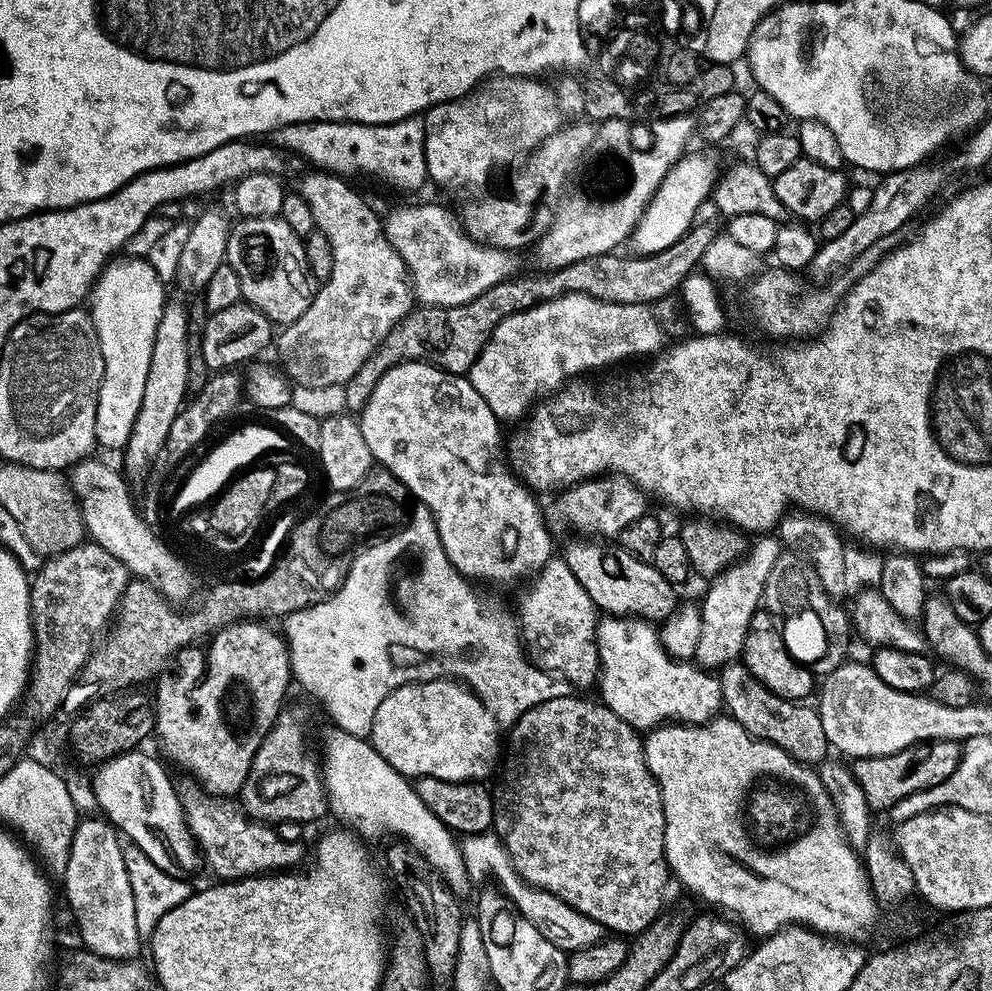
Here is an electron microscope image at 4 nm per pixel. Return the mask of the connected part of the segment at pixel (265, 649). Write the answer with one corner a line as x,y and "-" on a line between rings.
256,618
244,619
229,622
219,629
207,641
209,644
204,656
193,650
185,651
179,657
180,669
176,677
157,690
156,698
154,694
154,736
160,739
163,759
173,760
178,767
185,768
207,795
221,798
235,797
246,782
250,762
254,762
254,754
258,754
262,738
266,738
285,707
288,680
290,684
293,679
292,664
288,661
288,641
268,625
271,623

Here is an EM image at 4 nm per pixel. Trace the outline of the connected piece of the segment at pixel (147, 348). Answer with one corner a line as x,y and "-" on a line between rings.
132,257
111,261
93,284
88,310
98,334
104,366
95,410
95,436
102,448
120,450
129,440
142,404
154,335
168,301
164,288
165,283
146,258

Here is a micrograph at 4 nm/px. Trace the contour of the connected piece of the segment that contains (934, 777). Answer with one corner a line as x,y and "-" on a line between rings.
933,740
923,744
911,744
898,754
871,756
865,760
856,760
851,765
852,773
858,778
866,794
866,802
873,810
889,810
900,799
918,791
930,790
945,782
958,769
962,748
955,740

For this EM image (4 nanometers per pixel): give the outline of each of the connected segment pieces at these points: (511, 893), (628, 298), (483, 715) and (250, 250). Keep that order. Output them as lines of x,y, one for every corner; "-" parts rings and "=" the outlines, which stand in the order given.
491,831
482,832
479,836
464,836
459,841
459,847
469,881
497,880
500,883
499,891
501,893
504,891
508,895
509,902
520,911
521,918
536,931
534,933
537,937
553,943
558,950
562,950
565,954
576,952
586,946
600,944
605,940
606,929
598,922
594,922
594,918
586,918
586,914
574,910
574,906
562,902
554,894
526,883
514,870
499,836
=
693,223
685,236
665,252
653,256
633,255
633,260
623,260
620,254
591,256
582,262
571,264
559,272
545,275
545,280
518,280
505,282
483,292
476,300
453,308
413,307
406,318
402,318
386,334
386,338
376,347
374,354
358,366
358,374
343,385
344,404
349,413
358,414
366,406
374,386
394,366
405,364
407,360
423,360
443,368
449,374
466,374
476,364
480,351
488,345
492,332
512,312
521,312
533,304
553,296
563,296
566,292
581,292
606,302
615,304
655,305
655,300
664,300
668,295
679,293
680,285
691,272
701,267
706,249
718,234
712,224
=
450,679
443,680
426,680
414,684
403,684
398,690
394,690
386,698
382,698
382,706
378,706
378,710
374,714
374,722
372,723
372,731
370,733
370,741
378,754
382,756
390,764
390,766
407,778
419,778
421,776
433,776
434,778
442,778
450,782
484,782
487,776
491,774
497,767
498,761
502,756
502,732
498,727
495,718
490,714
490,710
486,710
484,703
476,696
471,688
=
279,216
268,218
241,219
233,227
228,236
228,254
226,262
234,266
234,274
238,274
242,282
242,297
254,308
259,308
266,319
271,320
273,325
283,326
298,322
306,310
310,310
310,302
314,302
318,281
316,275
310,270
306,262
306,254
302,247
302,238
286,226
286,222

